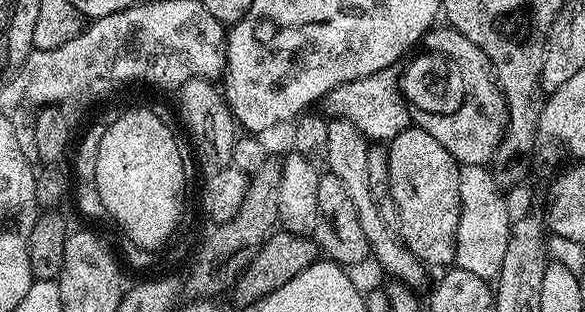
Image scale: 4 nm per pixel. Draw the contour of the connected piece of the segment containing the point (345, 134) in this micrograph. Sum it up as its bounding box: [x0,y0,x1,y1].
[326,119,426,287]

